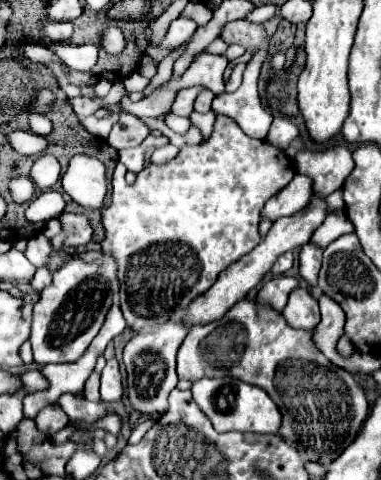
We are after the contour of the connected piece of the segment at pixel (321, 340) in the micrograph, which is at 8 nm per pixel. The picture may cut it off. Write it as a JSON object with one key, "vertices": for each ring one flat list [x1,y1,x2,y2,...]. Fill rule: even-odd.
{"vertices":[[327,295,319,297,319,307,321,307,321,323,317,325,317,331,313,333,313,341,321,349,321,353,337,367,343,365,343,357,337,351,337,341,343,335,343,323,345,323,345,313,341,311,341,305,329,299]]}

